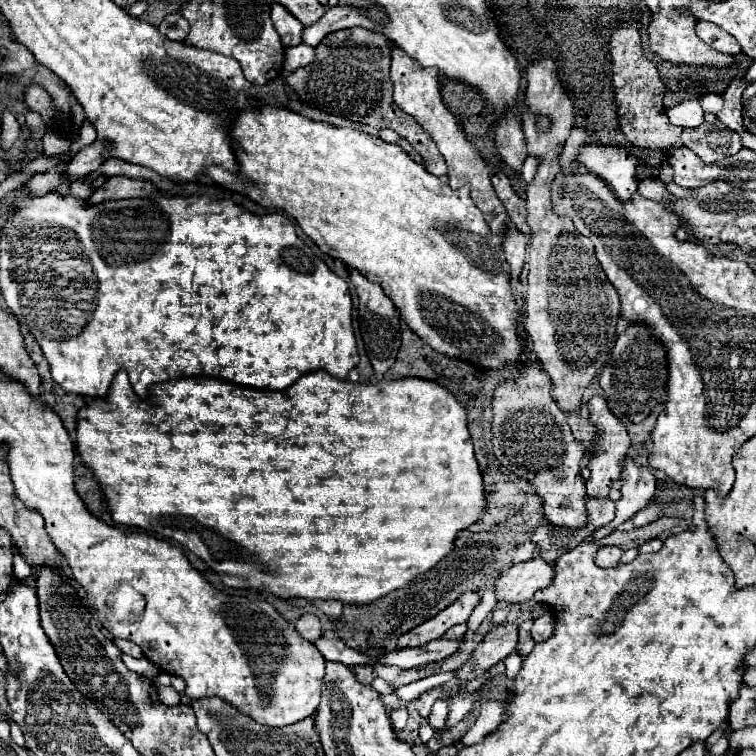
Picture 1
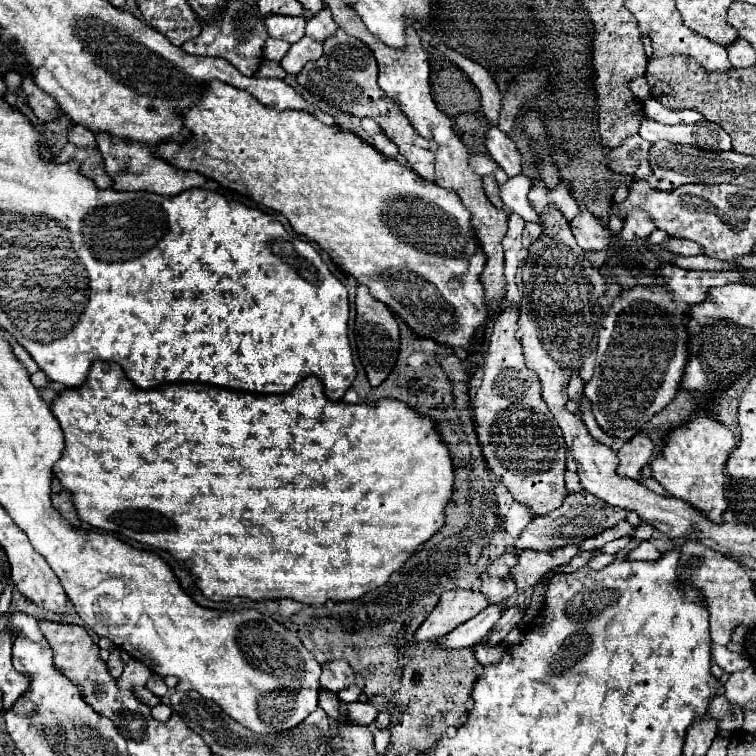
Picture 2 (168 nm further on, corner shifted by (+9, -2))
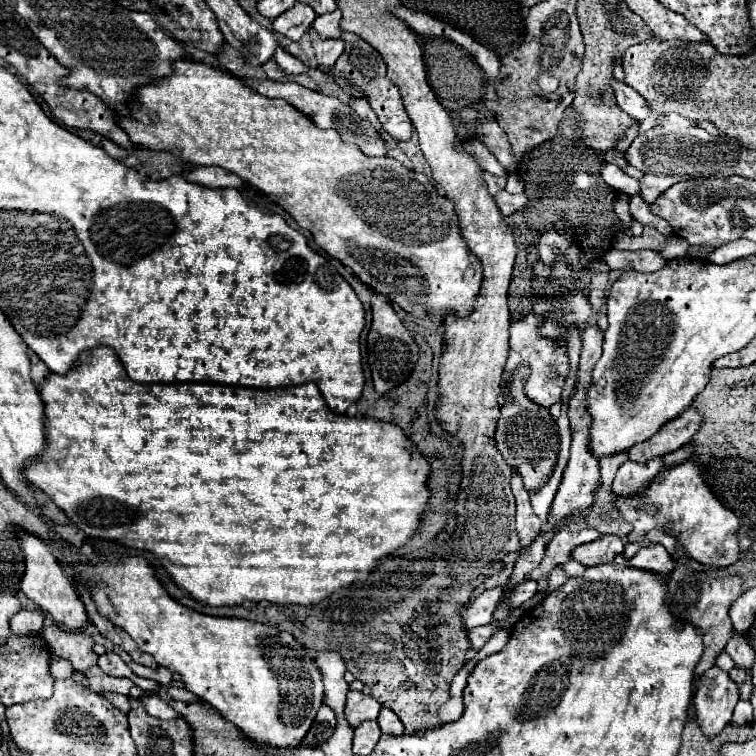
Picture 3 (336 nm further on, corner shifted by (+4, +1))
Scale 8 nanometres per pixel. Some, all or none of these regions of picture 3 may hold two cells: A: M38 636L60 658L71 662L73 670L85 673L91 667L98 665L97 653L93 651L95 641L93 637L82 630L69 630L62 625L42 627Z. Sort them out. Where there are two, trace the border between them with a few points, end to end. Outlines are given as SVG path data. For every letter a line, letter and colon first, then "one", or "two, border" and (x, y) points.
A: one

